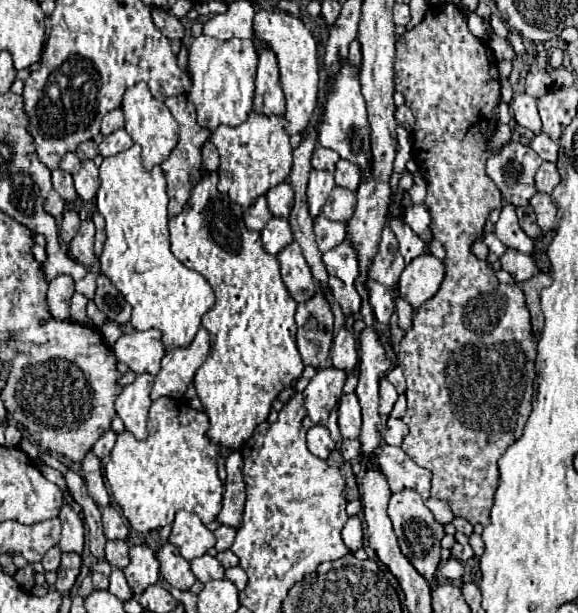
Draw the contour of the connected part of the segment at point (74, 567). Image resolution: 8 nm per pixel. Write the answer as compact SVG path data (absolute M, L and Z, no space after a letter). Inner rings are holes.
M63 554L61 556L61 566L57 570L57 582L55 590L67 596L67 592L73 588L77 576L81 572L81 558L77 554Z

